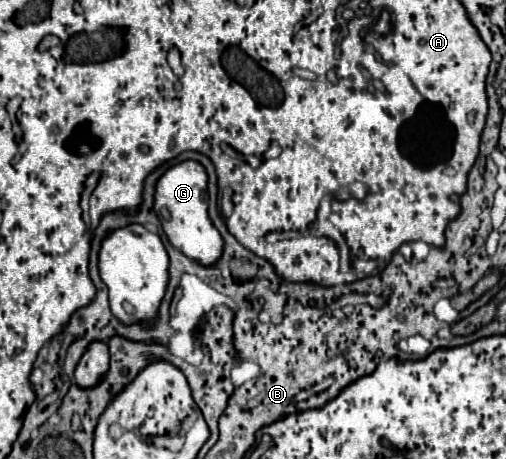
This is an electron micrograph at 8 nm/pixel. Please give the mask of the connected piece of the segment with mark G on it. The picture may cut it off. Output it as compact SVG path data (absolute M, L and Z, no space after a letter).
M184 161L170 167L156 185L156 211L158 215L170 213L170 219L162 219L168 241L180 249L186 257L194 259L202 267L214 267L224 253L224 239L212 225L208 215L208 175L198 161Z

